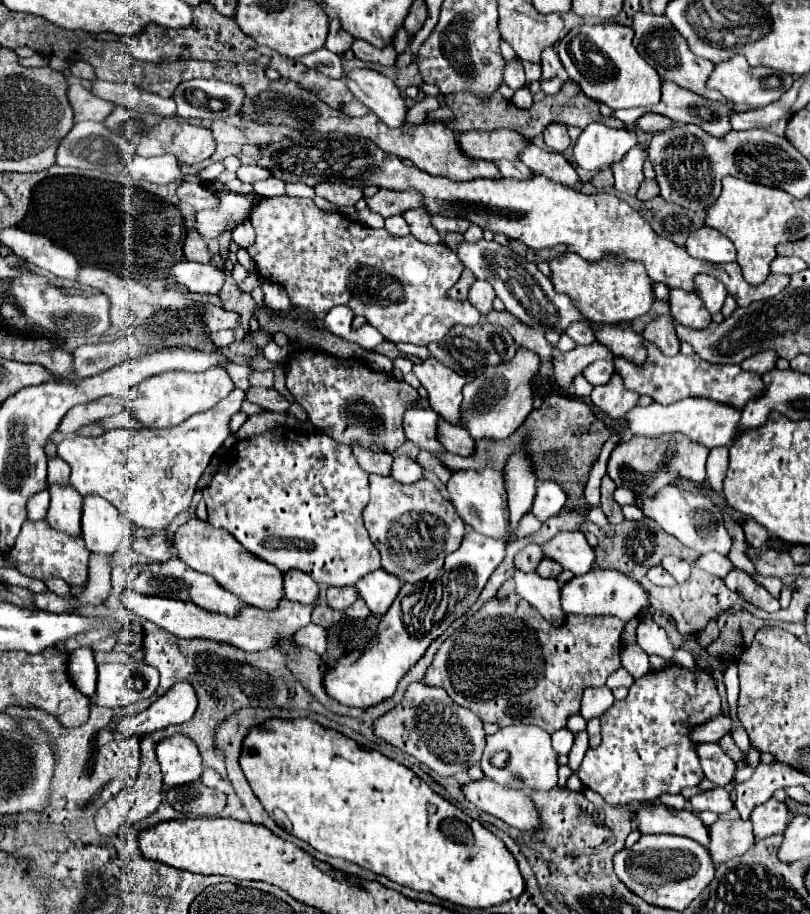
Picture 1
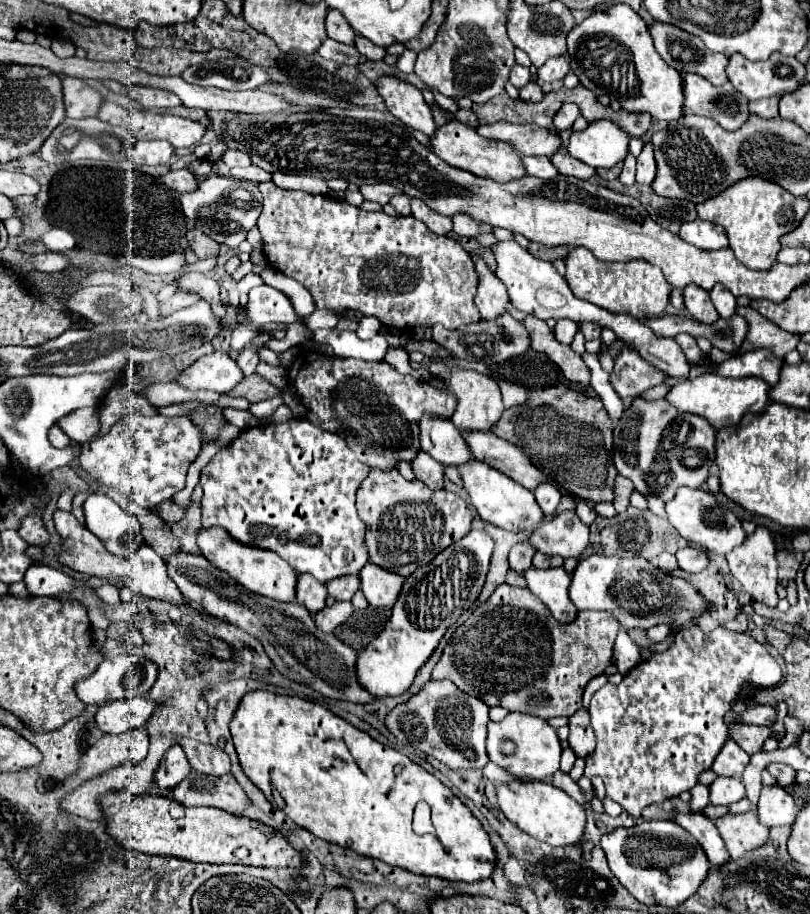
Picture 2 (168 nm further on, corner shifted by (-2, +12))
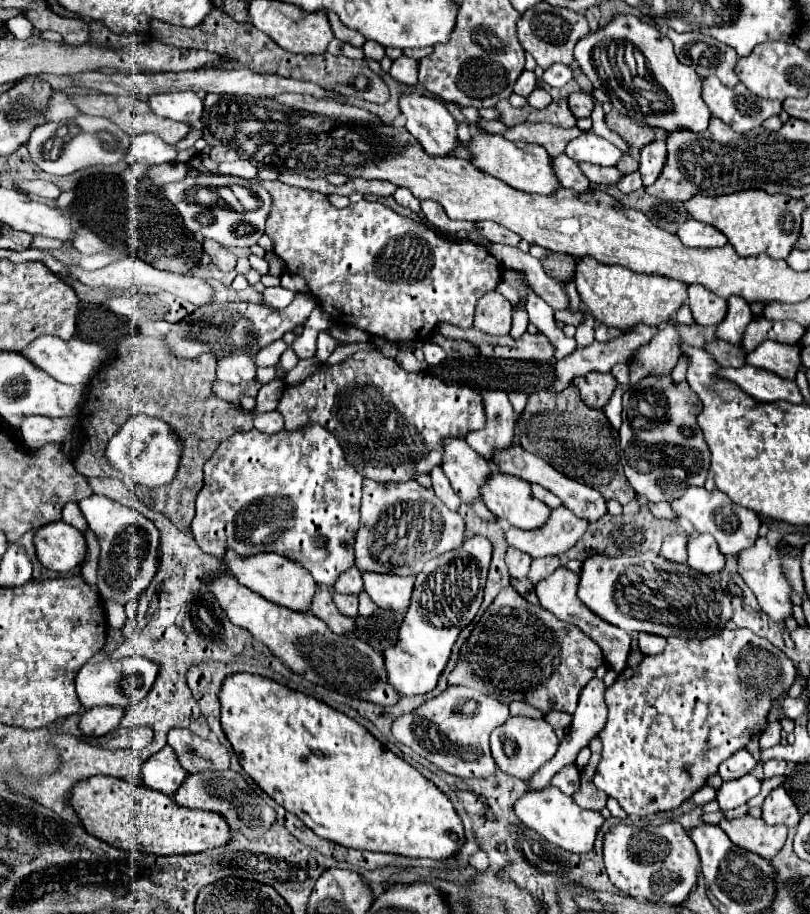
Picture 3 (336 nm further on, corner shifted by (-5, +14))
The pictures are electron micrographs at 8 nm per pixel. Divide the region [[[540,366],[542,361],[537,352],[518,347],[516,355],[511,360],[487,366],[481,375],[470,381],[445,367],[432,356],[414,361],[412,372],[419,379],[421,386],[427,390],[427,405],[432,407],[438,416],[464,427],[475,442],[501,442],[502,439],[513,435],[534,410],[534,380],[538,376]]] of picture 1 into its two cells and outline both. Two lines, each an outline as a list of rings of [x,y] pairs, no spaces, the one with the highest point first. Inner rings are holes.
[[[518,347],[516,355],[511,360],[487,366],[481,375],[474,377],[464,385],[460,426],[469,432],[473,441],[501,442],[521,427],[521,424],[534,410],[534,380],[538,376],[540,366],[542,366],[542,361],[537,352]]]
[[[432,356],[414,361],[412,370],[421,386],[427,390],[427,405],[432,407],[438,416],[460,425],[462,390],[469,380],[445,367]]]

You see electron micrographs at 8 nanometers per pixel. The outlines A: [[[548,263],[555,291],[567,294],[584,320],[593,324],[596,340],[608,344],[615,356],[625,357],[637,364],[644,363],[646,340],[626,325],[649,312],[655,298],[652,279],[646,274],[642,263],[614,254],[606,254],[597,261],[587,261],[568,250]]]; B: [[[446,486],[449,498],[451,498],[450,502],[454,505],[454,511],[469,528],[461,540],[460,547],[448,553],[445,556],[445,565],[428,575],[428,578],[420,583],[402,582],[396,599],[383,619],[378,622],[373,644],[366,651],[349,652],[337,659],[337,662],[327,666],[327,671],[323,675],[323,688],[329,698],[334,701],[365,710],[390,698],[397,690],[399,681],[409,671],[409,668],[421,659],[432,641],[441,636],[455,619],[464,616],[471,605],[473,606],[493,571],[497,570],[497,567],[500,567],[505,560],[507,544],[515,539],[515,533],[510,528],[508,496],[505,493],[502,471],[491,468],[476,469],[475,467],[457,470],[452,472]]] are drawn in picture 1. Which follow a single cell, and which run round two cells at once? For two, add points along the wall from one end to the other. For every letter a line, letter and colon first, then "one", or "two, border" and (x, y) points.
A: two, border (593, 324), (595, 322), (609, 324), (623, 322), (625, 324)
B: two, border (469, 529), (474, 529), (491, 537), (501, 537), (508, 531), (511, 531)

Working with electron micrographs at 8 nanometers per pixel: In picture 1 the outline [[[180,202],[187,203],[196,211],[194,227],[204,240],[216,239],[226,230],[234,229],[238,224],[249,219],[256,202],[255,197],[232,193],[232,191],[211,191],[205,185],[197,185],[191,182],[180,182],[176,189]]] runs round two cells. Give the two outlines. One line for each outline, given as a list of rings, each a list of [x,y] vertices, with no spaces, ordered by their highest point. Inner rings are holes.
[[[180,182],[176,189],[180,202],[187,203],[196,212],[204,210],[217,210],[220,200],[217,192],[211,191],[205,185],[197,185],[191,182]]]
[[[232,191],[217,192],[220,207],[217,210],[196,212],[194,227],[204,240],[216,239],[226,230],[234,229],[238,224],[249,219],[256,202],[255,197],[232,193]]]

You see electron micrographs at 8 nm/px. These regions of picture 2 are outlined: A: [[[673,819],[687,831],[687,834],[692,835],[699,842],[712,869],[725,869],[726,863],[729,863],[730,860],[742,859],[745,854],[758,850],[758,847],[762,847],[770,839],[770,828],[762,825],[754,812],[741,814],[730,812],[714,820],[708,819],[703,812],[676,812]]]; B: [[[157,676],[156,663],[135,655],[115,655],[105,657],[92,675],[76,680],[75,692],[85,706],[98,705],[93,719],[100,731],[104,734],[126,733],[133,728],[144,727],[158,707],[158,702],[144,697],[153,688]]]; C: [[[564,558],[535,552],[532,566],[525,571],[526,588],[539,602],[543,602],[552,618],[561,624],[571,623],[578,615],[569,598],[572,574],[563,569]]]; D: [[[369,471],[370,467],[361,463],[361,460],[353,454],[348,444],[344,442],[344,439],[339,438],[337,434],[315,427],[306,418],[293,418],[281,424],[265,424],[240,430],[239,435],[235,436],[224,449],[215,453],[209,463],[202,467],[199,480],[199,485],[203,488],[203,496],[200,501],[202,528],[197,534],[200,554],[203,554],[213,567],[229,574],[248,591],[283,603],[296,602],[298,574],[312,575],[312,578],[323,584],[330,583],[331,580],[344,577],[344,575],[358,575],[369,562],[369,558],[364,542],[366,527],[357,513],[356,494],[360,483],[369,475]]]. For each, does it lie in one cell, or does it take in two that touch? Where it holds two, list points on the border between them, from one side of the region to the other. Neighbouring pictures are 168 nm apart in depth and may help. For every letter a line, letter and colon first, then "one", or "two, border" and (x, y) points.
A: two, border (714, 820), (714, 826), (726, 846), (731, 859)
B: two, border (143, 697), (117, 699), (98, 706)
C: two, border (532, 566), (537, 568), (561, 566)
D: two, border (201, 529), (219, 526), (236, 541), (274, 551), (298, 573)

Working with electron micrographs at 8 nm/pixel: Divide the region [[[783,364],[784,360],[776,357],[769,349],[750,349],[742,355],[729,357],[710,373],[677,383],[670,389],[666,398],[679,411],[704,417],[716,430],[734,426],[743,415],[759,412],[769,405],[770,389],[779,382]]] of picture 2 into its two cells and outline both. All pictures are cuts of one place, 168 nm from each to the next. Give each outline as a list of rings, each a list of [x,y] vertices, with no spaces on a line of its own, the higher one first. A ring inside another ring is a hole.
[[[758,348],[729,357],[713,371],[715,374],[732,378],[760,377],[769,385],[775,386],[780,380],[783,364],[784,360],[776,357],[769,349]]]
[[[714,371],[704,373],[695,379],[684,380],[677,383],[666,395],[667,401],[679,411],[696,413],[707,419],[714,429],[730,427],[739,423],[743,415],[749,412],[759,412],[770,403],[769,392],[772,385],[760,377],[725,377],[715,374]]]

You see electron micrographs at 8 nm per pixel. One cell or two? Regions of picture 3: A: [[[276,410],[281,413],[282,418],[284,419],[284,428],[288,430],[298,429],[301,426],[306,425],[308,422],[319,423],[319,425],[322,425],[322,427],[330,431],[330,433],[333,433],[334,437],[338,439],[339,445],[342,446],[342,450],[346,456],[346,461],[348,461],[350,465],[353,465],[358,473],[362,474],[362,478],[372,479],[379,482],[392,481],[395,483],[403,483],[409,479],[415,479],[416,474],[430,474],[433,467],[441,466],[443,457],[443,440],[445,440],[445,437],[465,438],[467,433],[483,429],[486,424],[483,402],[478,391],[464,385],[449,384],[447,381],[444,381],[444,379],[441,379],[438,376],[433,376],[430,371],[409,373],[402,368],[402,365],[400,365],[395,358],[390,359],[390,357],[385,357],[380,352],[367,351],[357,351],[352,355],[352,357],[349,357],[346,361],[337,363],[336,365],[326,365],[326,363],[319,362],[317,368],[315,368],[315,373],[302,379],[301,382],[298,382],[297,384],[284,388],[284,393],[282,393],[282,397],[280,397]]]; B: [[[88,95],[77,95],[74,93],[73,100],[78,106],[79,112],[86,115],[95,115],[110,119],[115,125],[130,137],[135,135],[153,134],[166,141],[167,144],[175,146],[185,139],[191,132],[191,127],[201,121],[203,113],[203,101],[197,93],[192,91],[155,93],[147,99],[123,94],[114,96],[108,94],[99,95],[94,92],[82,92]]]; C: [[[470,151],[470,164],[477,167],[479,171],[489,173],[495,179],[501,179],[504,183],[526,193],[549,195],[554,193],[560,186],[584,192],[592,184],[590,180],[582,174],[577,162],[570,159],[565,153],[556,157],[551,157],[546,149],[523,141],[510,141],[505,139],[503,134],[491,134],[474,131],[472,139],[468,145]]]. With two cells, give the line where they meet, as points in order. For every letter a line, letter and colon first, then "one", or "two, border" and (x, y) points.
A: one
B: two, border (146, 99), (149, 107), (160, 116), (167, 116), (191, 126)
C: two, border (551, 157), (550, 169), (560, 185)

